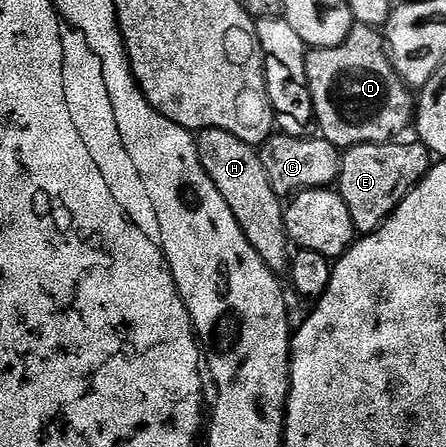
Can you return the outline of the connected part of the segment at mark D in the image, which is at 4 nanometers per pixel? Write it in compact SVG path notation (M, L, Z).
M356 24L348 35L348 40L333 49L313 48L305 58L305 78L310 98L312 99L312 116L320 127L319 135L329 140L341 150L347 150L363 144L386 144L395 141L404 131L409 131L414 120L416 100L407 84L392 69L382 36L377 29L367 24Z

